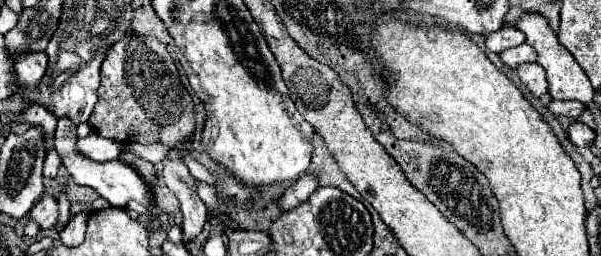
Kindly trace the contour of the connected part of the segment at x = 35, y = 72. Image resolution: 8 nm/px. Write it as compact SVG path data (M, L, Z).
M27 53L27 55L21 55L17 57L17 79L21 85L27 85L27 87L33 87L43 75L45 75L45 69L47 69L47 55L45 53Z

